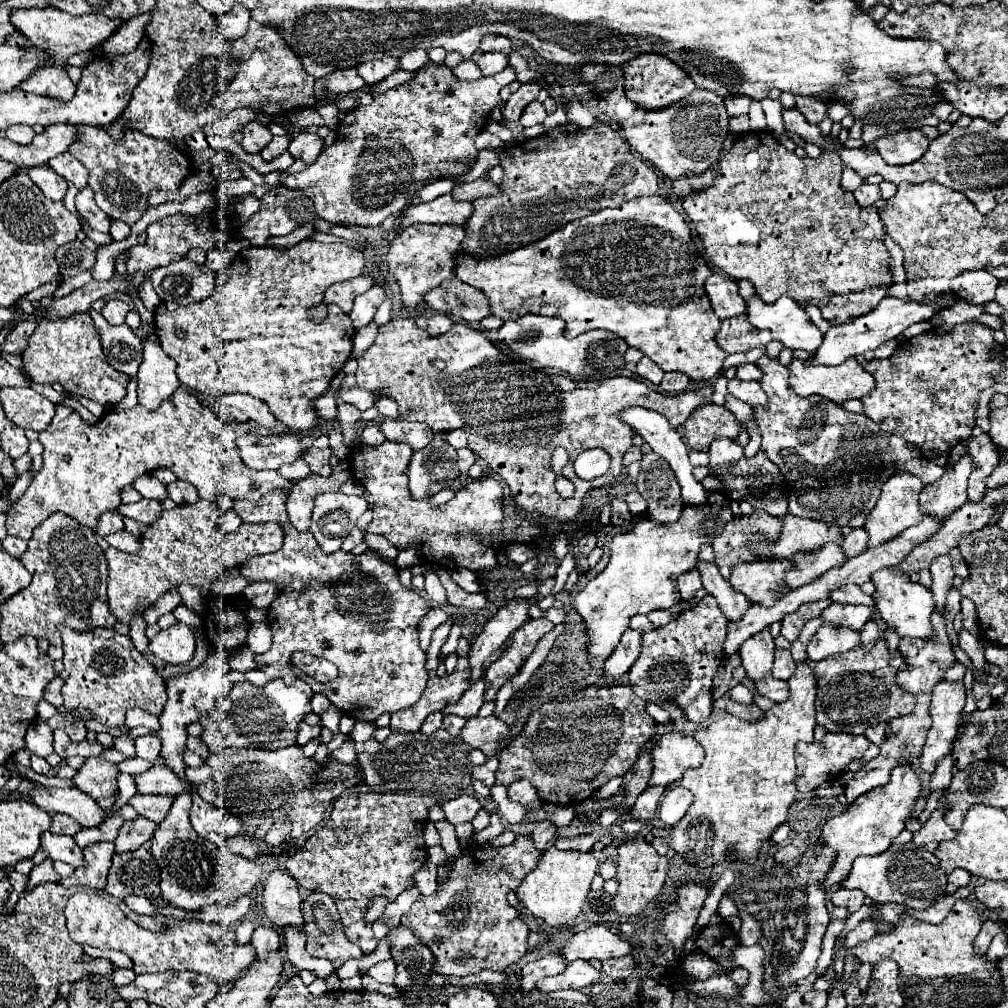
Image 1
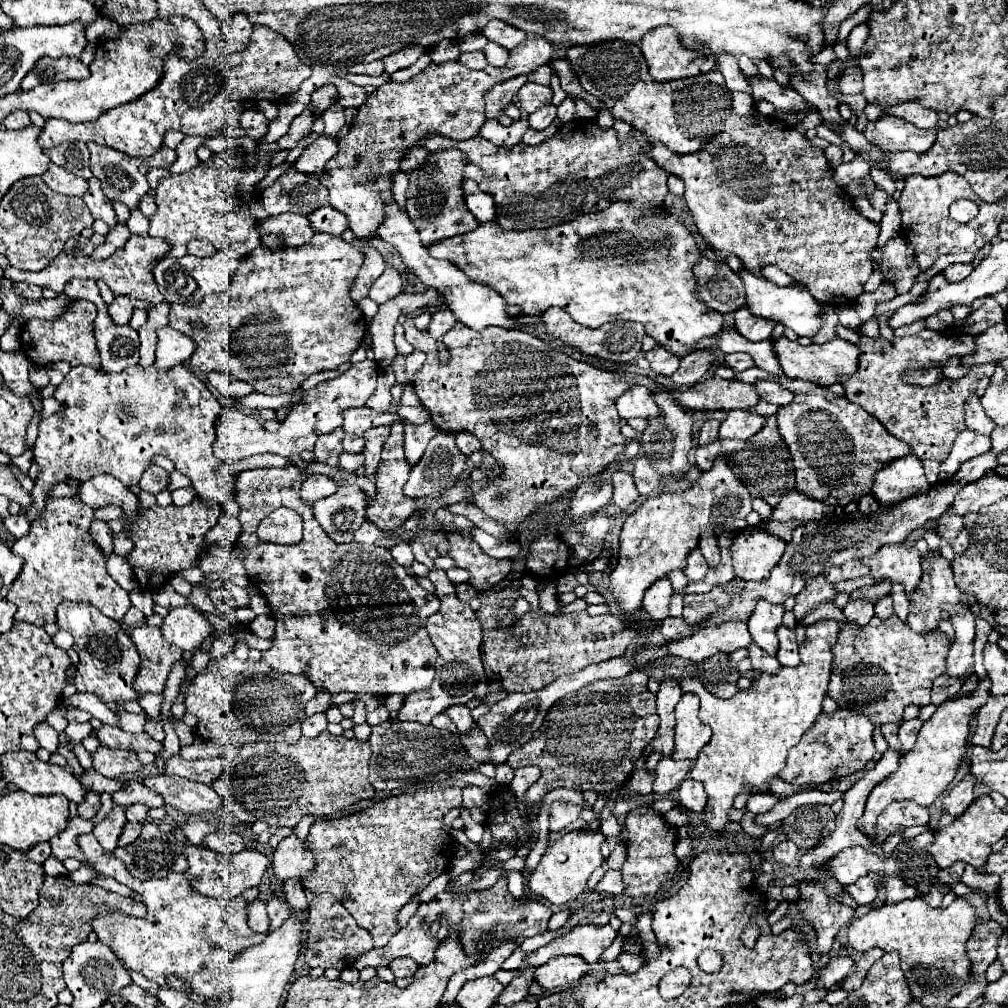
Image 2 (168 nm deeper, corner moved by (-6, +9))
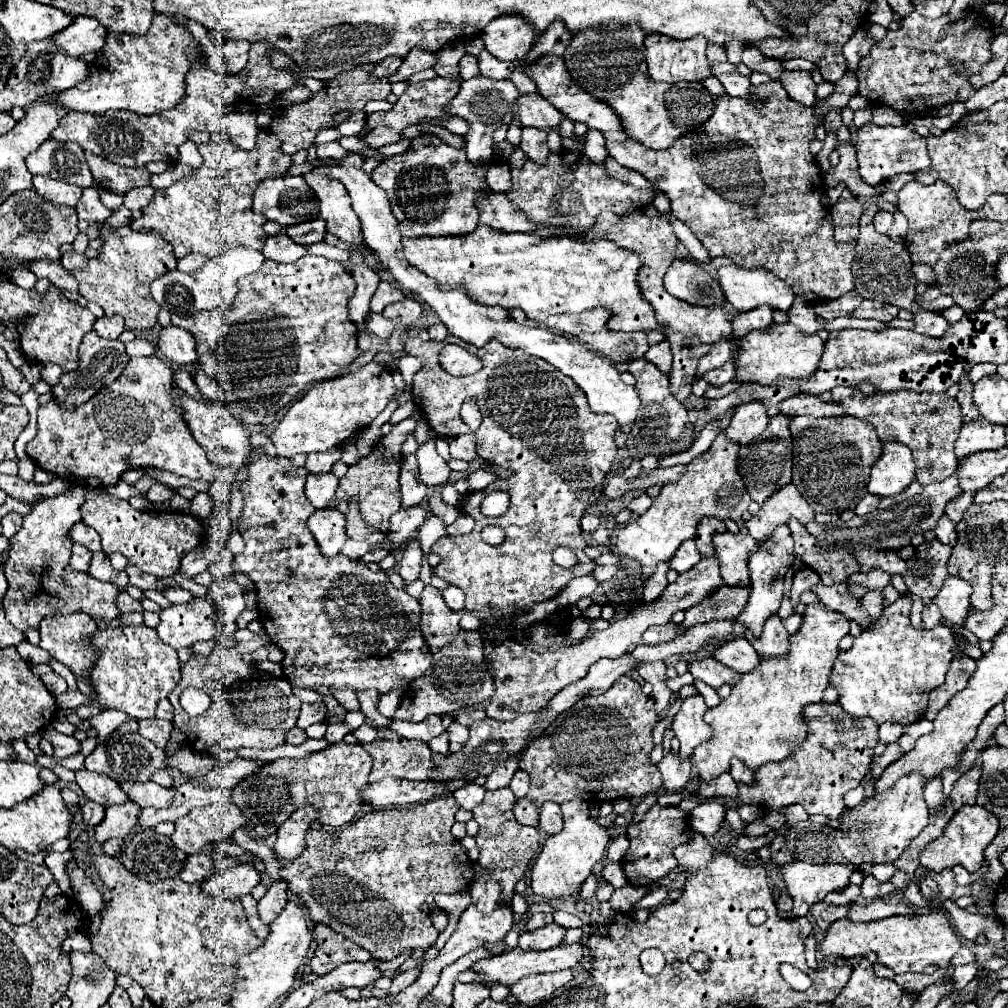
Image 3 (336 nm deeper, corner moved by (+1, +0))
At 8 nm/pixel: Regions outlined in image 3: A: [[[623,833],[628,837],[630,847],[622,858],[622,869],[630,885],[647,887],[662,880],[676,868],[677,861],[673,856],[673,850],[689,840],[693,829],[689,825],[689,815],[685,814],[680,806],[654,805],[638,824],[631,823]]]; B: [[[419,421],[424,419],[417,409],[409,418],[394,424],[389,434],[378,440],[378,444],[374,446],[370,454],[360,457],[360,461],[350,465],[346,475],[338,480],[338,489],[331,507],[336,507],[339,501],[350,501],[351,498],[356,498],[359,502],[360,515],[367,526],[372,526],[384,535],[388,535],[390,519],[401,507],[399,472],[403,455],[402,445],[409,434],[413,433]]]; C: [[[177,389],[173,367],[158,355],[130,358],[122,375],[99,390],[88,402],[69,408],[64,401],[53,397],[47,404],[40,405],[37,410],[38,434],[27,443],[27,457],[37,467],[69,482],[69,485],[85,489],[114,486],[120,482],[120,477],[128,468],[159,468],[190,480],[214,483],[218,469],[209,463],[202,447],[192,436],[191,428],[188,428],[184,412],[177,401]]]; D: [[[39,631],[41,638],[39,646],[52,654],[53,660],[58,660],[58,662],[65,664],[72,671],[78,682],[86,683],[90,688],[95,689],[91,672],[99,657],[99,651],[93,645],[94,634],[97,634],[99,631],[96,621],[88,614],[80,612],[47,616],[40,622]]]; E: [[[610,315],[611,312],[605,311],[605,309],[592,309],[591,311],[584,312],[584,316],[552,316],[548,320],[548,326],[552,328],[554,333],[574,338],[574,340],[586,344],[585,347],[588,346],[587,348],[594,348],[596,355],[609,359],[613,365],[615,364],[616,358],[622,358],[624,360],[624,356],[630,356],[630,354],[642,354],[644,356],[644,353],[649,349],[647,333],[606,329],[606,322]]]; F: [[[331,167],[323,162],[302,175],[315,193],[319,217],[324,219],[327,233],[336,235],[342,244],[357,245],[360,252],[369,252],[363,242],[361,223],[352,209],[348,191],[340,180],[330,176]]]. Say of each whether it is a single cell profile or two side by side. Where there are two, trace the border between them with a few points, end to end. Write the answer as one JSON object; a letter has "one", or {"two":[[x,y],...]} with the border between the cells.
{"A":"one","B":"one","C":"one","D":"one","E":"one","F":"one"}

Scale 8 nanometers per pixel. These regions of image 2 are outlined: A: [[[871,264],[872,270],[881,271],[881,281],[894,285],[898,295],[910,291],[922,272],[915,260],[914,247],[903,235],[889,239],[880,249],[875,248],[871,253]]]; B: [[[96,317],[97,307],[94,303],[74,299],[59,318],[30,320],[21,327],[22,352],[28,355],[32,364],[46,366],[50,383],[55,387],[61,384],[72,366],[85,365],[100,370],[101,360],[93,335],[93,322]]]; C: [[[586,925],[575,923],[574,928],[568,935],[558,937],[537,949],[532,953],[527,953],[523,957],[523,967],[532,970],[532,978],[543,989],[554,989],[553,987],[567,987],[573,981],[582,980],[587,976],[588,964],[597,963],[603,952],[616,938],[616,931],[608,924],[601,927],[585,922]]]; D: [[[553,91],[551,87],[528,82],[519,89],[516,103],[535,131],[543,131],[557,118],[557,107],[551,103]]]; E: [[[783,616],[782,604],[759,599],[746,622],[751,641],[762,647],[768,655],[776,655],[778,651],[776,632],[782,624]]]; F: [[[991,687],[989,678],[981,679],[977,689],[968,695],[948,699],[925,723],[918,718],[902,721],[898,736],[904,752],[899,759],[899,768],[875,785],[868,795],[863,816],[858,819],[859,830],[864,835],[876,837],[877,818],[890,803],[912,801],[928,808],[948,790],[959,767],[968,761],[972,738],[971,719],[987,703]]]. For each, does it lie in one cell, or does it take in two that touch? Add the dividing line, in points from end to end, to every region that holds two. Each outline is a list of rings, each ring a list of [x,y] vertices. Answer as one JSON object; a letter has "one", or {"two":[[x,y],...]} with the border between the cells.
{"A":"one","B":{"two":[[45,365],[57,361],[67,361],[72,365]]},"C":{"two":[[588,963],[578,955],[567,954],[550,958],[543,964],[531,969]]},"D":{"two":[[552,104],[540,106],[533,112],[525,115]]},"E":"one","F":{"two":[[923,722],[916,735],[914,744],[904,752]]}}

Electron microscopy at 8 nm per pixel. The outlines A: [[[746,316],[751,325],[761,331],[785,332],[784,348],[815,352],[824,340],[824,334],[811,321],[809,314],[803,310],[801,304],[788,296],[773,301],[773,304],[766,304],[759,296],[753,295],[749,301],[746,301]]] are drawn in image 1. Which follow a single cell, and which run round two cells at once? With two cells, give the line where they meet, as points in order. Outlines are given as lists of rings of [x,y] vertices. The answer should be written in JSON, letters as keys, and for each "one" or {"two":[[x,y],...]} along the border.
{"A":"one"}

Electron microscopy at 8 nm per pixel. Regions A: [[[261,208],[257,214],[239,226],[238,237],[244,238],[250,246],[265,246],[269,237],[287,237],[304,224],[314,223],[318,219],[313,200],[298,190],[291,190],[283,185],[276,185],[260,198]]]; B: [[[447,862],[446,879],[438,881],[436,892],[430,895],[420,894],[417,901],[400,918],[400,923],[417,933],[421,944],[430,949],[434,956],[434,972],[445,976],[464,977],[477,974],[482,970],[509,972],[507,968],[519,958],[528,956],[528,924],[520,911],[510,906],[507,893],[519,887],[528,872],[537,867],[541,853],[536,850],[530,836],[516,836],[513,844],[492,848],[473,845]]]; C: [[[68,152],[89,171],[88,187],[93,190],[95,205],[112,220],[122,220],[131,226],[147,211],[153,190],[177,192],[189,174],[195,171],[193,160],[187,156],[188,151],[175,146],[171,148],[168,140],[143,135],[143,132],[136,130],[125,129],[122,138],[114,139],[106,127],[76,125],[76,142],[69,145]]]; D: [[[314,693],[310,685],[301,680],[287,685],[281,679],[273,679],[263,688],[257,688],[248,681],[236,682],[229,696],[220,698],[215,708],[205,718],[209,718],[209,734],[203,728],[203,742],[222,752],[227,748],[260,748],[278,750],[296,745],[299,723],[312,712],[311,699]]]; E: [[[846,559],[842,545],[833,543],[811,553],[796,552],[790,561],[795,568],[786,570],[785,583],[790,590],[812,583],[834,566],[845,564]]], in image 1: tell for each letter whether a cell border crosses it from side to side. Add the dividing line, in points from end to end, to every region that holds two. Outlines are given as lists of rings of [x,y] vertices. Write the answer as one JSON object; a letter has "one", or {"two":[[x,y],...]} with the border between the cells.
{"A":"one","B":"one","C":"one","D":"one","E":"one"}

